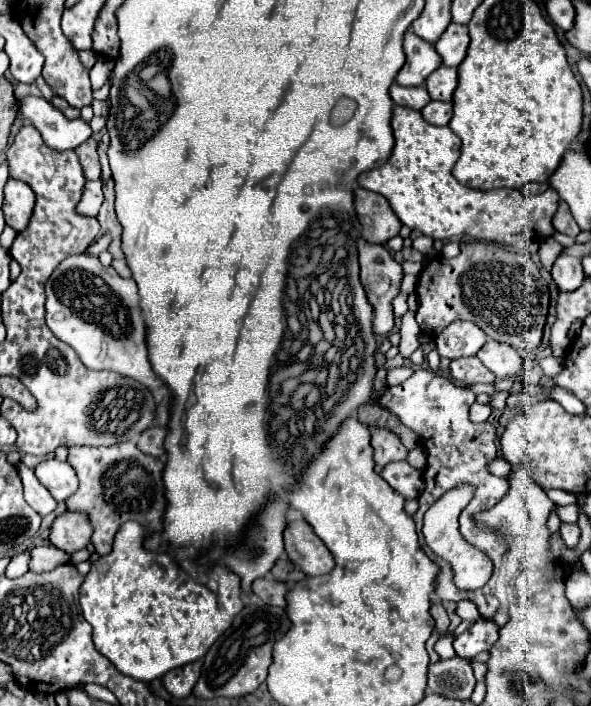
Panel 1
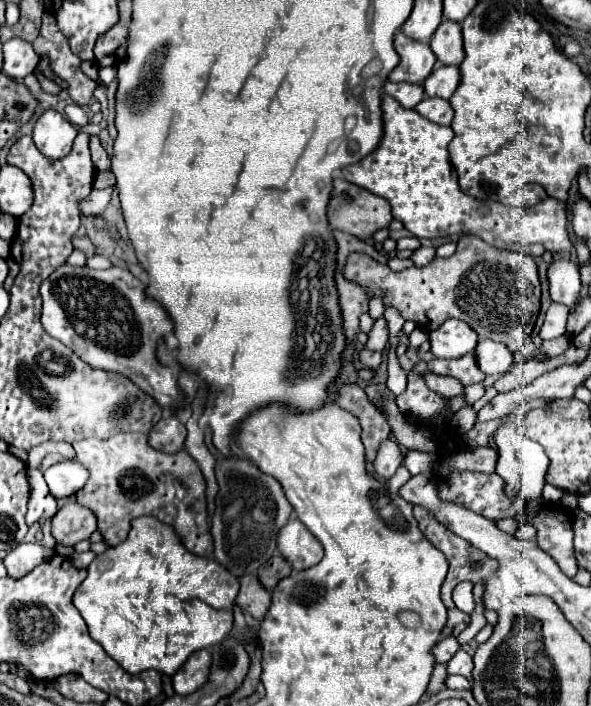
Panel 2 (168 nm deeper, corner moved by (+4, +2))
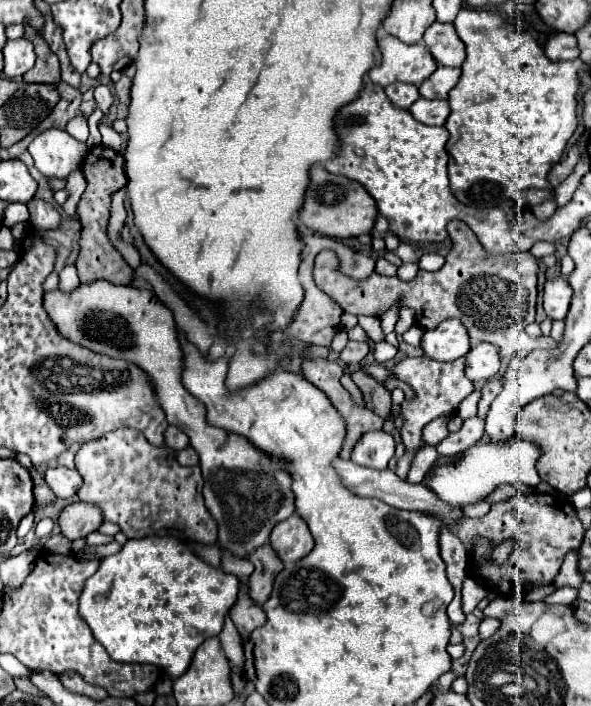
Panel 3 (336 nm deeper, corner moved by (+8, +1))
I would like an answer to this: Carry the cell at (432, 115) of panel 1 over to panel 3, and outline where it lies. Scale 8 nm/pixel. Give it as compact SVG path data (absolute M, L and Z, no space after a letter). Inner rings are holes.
M419 97L417 103L409 107L413 117L425 125L445 125L449 117L449 103L441 99L423 99Z

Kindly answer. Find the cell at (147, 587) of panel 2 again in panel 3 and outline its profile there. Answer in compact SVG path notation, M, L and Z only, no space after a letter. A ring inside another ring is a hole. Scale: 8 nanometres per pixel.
M173 537L129 539L117 555L101 559L97 573L87 579L81 593L79 613L111 659L119 663L151 663L171 677L179 677L187 671L197 647L205 639L221 633L225 613L237 601L237 593L239 579L201 561L187 543Z

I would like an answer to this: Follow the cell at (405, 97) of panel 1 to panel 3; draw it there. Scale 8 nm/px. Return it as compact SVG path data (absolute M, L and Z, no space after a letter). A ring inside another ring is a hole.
M391 83L389 87L385 87L385 93L391 103L401 109L409 109L419 99L419 89L409 83Z

